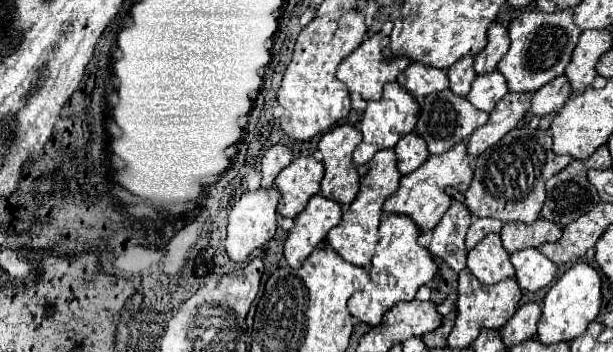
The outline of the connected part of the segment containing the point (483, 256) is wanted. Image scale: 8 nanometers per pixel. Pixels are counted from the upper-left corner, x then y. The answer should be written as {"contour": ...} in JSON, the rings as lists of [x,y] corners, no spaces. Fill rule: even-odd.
{"contour":[[[489,233],[467,253],[467,267],[481,283],[487,285],[495,285],[515,275],[513,265],[509,263],[509,253],[501,245],[501,237],[497,233]]]}

